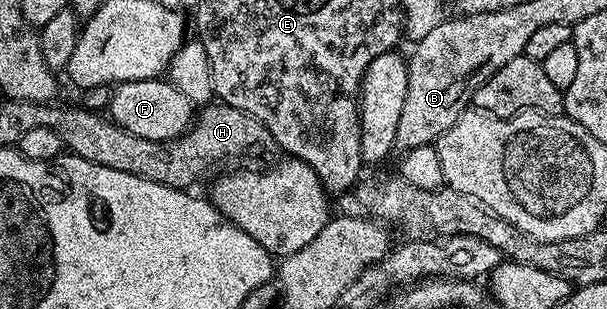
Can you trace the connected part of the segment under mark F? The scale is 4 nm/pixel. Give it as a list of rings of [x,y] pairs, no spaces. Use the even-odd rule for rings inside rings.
[[[144,78],[143,80],[114,85],[107,107],[107,114],[119,128],[123,128],[135,136],[143,136],[143,140],[166,142],[172,138],[178,138],[180,134],[184,134],[193,125],[195,121],[195,103],[183,92],[179,92],[179,88],[168,80]]]

